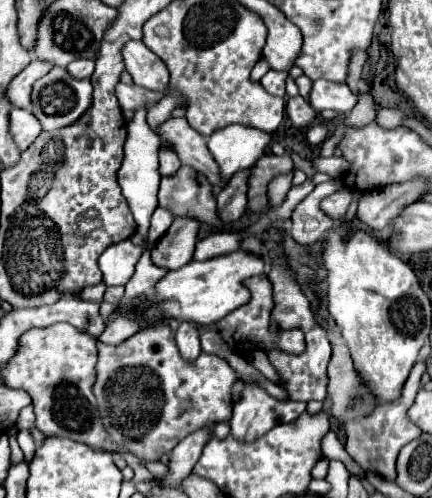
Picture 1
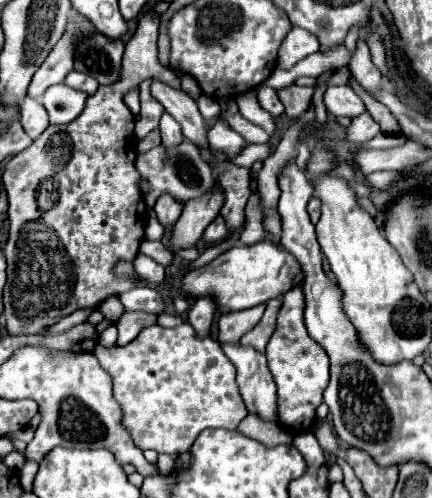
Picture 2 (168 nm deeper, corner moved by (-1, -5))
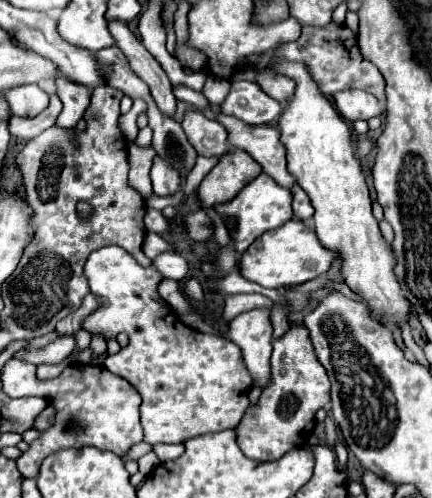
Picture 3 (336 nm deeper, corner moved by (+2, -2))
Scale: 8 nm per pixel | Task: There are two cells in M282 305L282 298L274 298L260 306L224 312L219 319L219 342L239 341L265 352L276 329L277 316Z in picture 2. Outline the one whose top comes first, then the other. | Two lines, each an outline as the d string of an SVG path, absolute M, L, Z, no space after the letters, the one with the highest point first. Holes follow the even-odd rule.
M282 298L267 301L266 305L264 316L260 322L239 340L241 344L250 345L262 352L265 352L267 343L276 329L277 316L283 305Z
M266 303L240 311L227 311L220 315L219 337L221 343L235 342L260 322L266 310Z

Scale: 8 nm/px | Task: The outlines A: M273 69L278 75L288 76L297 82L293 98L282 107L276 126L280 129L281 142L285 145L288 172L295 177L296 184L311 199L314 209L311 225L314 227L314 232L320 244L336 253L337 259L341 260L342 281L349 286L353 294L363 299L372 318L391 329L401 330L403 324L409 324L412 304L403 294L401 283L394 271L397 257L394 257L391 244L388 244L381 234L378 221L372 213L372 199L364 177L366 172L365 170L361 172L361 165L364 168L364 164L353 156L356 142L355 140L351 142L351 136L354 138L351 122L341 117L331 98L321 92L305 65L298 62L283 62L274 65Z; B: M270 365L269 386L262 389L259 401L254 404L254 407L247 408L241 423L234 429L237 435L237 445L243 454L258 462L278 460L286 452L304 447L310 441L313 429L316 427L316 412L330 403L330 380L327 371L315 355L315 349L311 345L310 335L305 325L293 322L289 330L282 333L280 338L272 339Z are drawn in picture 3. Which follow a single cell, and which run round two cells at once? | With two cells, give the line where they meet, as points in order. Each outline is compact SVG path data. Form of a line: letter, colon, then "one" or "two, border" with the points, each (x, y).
A: one
B: one

